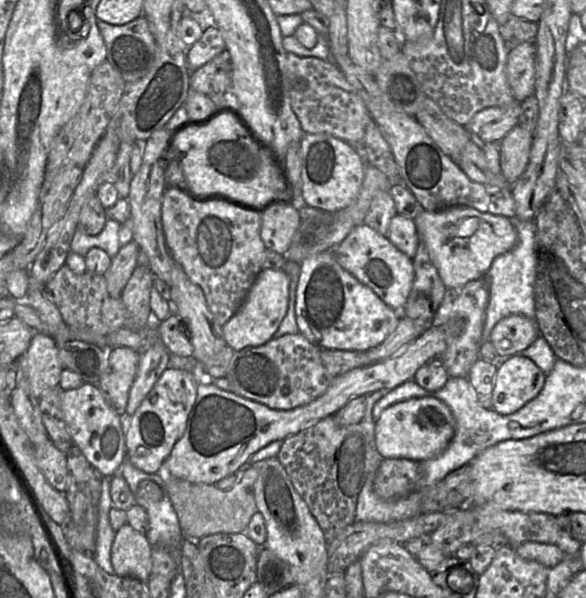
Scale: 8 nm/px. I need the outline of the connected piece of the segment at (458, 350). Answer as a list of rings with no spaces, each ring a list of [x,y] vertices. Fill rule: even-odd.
[[[486,275],[469,281],[462,286],[447,288],[445,292],[441,305],[433,319],[433,325],[443,326],[455,318],[463,320],[461,333],[448,343],[446,350],[440,356],[450,378],[467,378],[474,363],[480,359],[479,347],[482,343],[482,330],[489,296],[490,285]]]

